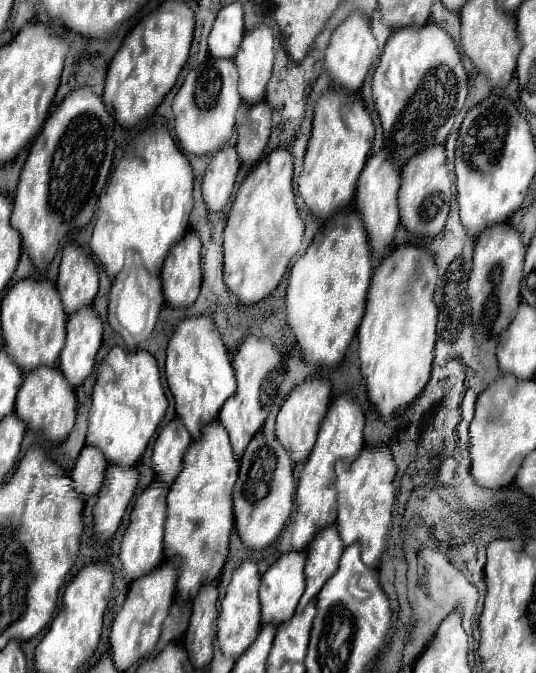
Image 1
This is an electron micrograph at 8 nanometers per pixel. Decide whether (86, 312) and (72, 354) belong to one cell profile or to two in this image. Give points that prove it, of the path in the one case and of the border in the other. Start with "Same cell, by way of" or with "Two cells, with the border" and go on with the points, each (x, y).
Same cell, by way of (76, 323)

